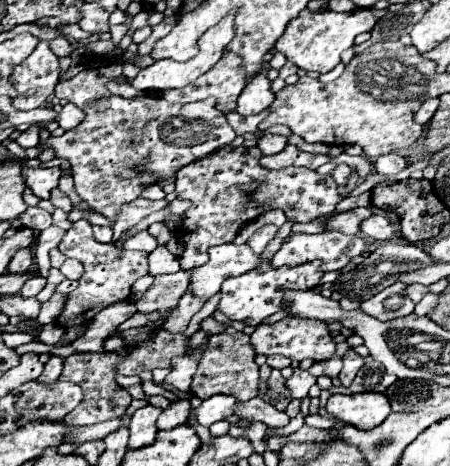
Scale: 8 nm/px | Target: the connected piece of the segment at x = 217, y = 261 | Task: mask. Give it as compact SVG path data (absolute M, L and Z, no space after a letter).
M246 244L214 246L210 248L210 260L202 268L190 270L188 290L198 298L208 300L220 292L220 286L226 278L254 270L258 260L260 256L254 254Z

